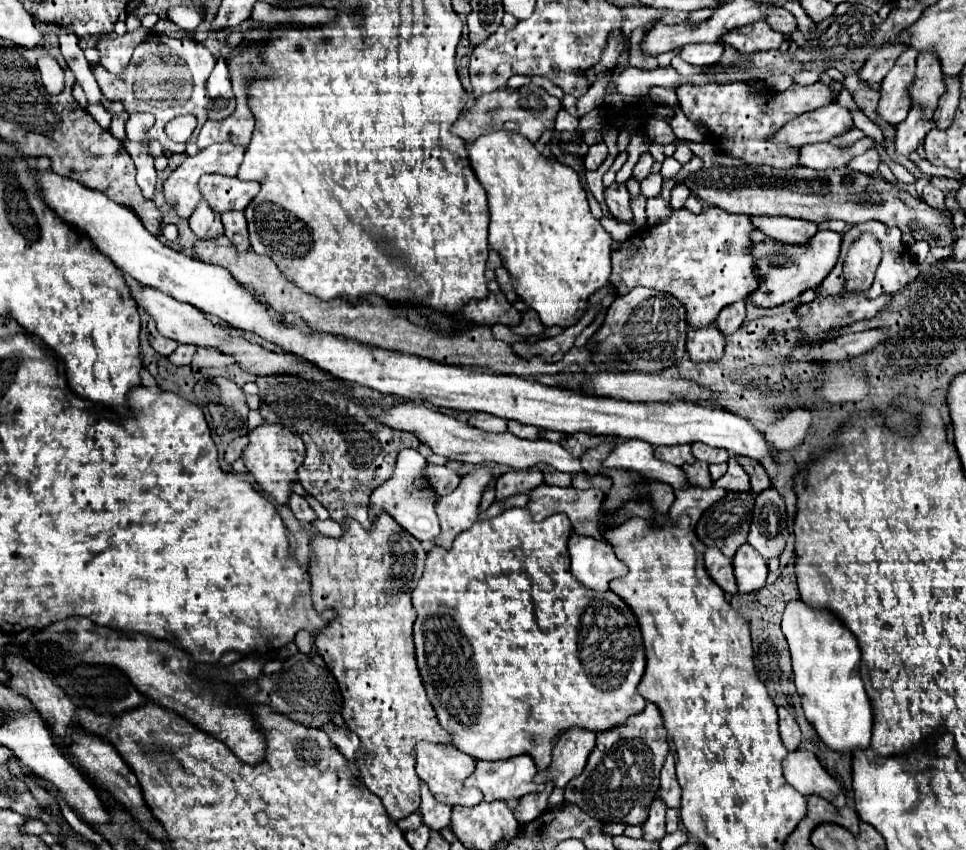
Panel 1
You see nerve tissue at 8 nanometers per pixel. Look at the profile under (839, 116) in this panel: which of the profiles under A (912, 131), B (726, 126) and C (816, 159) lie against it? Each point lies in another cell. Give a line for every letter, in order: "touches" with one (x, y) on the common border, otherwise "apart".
A: apart
B: touches (789, 121)
C: touches (815, 143)

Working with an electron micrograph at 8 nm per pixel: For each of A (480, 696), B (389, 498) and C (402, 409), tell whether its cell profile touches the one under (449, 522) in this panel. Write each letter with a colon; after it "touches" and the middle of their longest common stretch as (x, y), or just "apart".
A: touches (455, 537)
B: touches (438, 520)
C: touches (483, 463)

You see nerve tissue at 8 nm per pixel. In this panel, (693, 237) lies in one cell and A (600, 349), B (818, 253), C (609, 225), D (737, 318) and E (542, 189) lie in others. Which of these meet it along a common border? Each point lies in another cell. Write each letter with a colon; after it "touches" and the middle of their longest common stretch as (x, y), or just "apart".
A: touches (662, 292)
B: touches (755, 270)
C: touches (628, 237)
D: touches (728, 305)
E: touches (610, 266)

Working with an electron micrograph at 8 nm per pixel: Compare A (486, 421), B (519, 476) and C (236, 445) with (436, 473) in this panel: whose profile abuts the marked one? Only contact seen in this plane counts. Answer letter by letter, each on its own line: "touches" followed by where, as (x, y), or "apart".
A: apart
B: apart
C: apart

